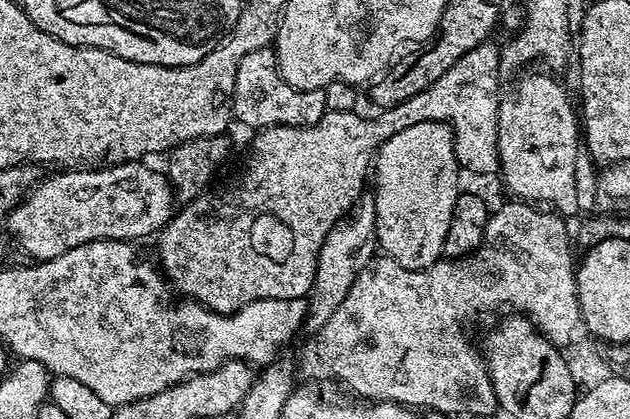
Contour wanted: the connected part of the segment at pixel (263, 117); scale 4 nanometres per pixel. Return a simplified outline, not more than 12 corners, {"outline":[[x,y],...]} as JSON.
{"outline":[[273,46],[236,68],[234,114],[246,127],[307,127],[324,90],[297,91]]}

